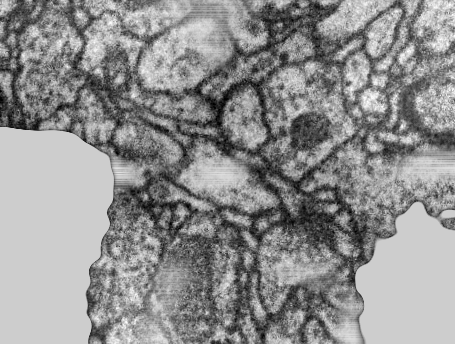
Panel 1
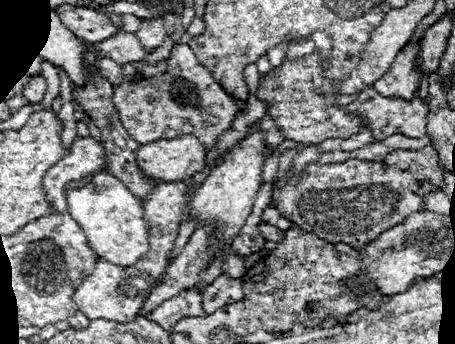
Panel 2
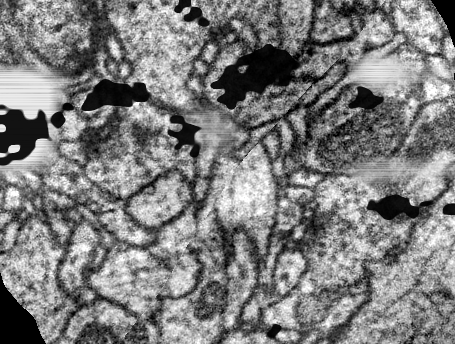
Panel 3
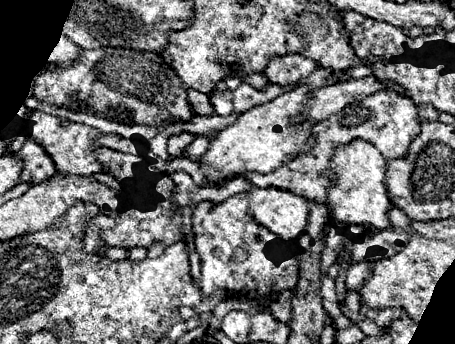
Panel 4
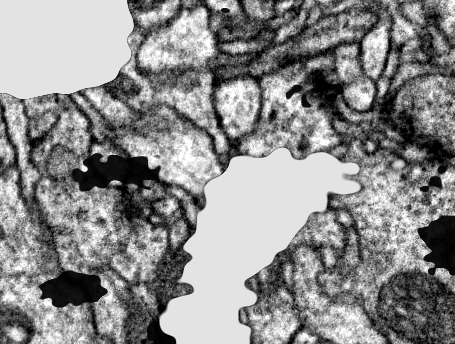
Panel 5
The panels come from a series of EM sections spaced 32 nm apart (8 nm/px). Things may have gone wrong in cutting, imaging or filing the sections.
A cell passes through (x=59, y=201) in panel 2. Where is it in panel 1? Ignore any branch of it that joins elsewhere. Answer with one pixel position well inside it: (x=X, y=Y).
(x=252, y=34)

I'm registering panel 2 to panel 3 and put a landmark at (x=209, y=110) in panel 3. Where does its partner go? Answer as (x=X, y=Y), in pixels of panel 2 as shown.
(x=253, y=103)

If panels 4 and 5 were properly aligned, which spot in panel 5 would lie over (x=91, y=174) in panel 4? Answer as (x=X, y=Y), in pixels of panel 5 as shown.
(x=291, y=293)

